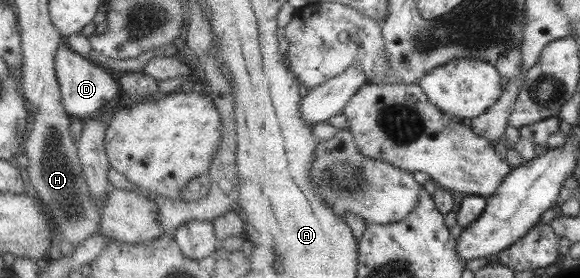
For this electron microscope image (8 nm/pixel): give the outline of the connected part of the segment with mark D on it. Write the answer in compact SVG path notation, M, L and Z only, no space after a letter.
M64 39L56 49L54 67L61 103L63 103L63 109L71 118L76 117L85 120L85 118L94 116L98 112L98 108L109 100L113 100L117 91L120 90L120 86L117 86L117 74L107 74L103 66L93 64L90 60L79 56L78 53L68 48Z

